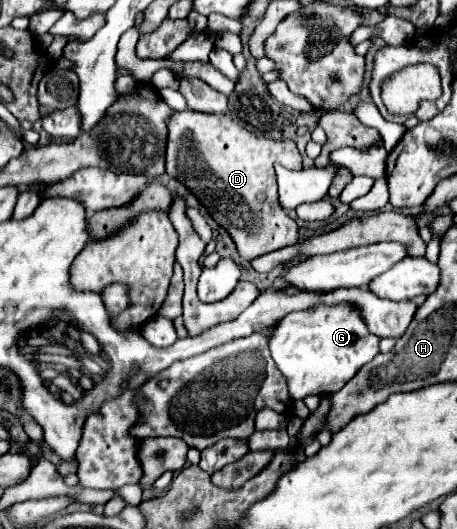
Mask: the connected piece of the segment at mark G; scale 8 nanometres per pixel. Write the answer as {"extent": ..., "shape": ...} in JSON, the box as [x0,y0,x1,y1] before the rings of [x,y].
{"extent":[268,305,380,399],"shape":[[[318,305],[316,309],[294,311],[280,319],[270,333],[268,345],[276,367],[288,381],[290,397],[304,399],[308,395],[324,397],[340,391],[362,365],[380,353],[378,341],[378,337],[368,333],[364,321],[360,321],[356,307]]]}

